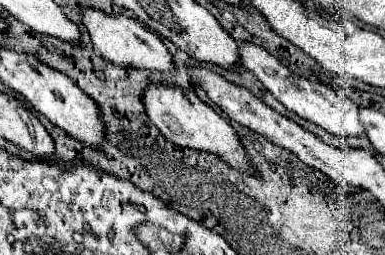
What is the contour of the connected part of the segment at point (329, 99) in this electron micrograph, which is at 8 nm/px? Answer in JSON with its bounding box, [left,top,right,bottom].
[237,41,363,137]

